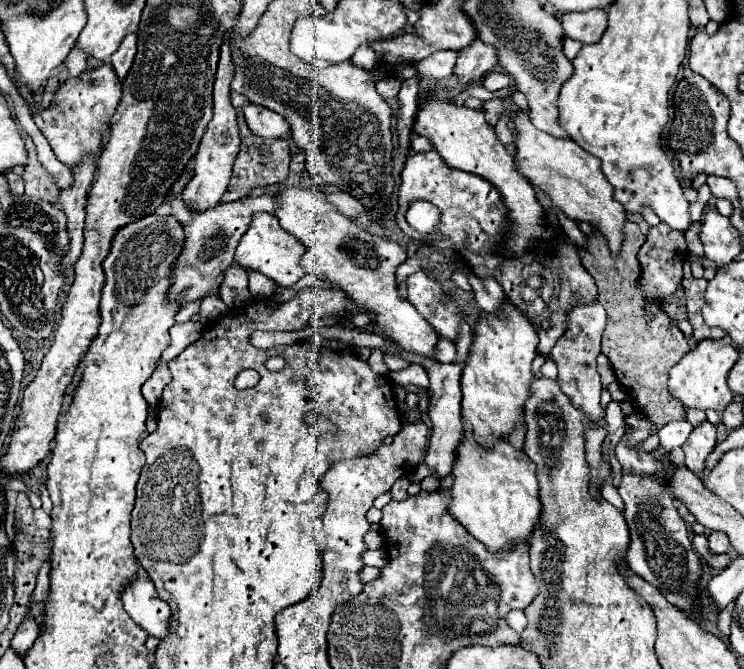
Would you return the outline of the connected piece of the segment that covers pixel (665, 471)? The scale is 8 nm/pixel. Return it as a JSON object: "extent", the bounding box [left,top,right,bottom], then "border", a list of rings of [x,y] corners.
{"extent":[616,427,702,613],"border":[[[626,427],[620,443],[616,445],[616,459],[622,465],[620,497],[624,501],[624,517],[630,527],[630,549],[626,555],[628,567],[652,583],[664,597],[684,613],[692,613],[696,583],[702,575],[700,559],[688,539],[688,527],[676,509],[674,493],[668,485],[668,475],[676,469],[670,461],[670,451],[658,447],[656,451],[644,451],[642,443],[628,447],[628,439],[634,433]]]}

